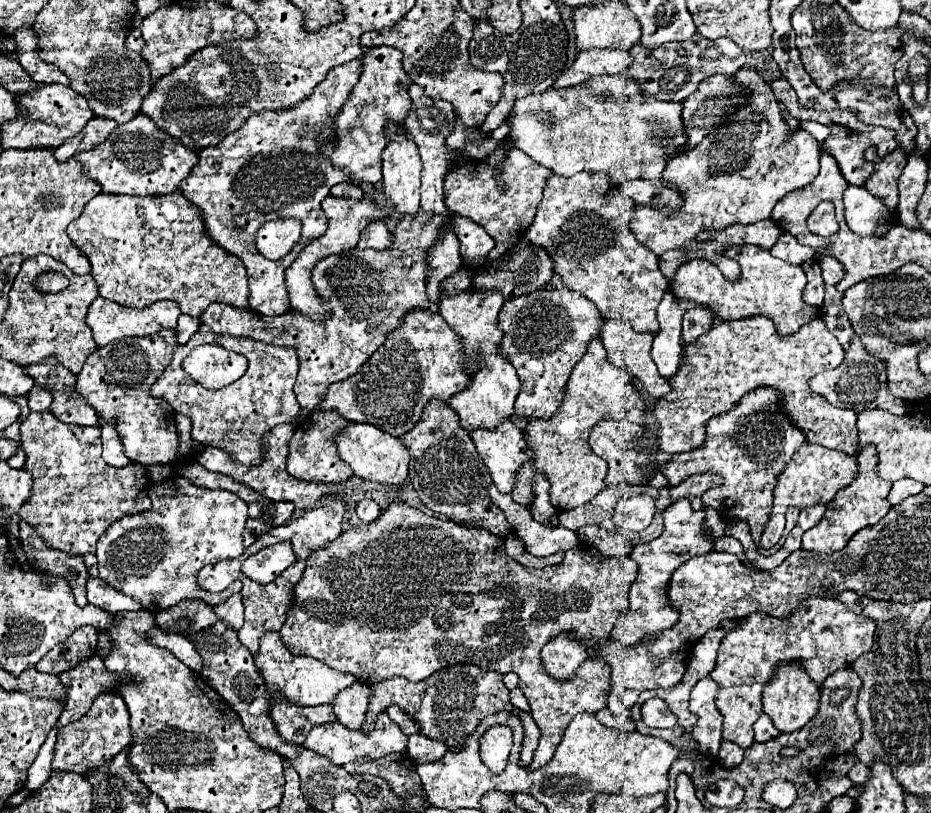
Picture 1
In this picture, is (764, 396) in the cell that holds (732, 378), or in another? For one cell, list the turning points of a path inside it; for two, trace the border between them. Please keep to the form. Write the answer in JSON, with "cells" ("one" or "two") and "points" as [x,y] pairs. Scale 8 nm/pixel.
{"cells":"two","points":[[732,410],[740,402],[744,394],[756,390],[757,387],[771,386],[780,391],[782,406],[785,408],[786,414]]}

